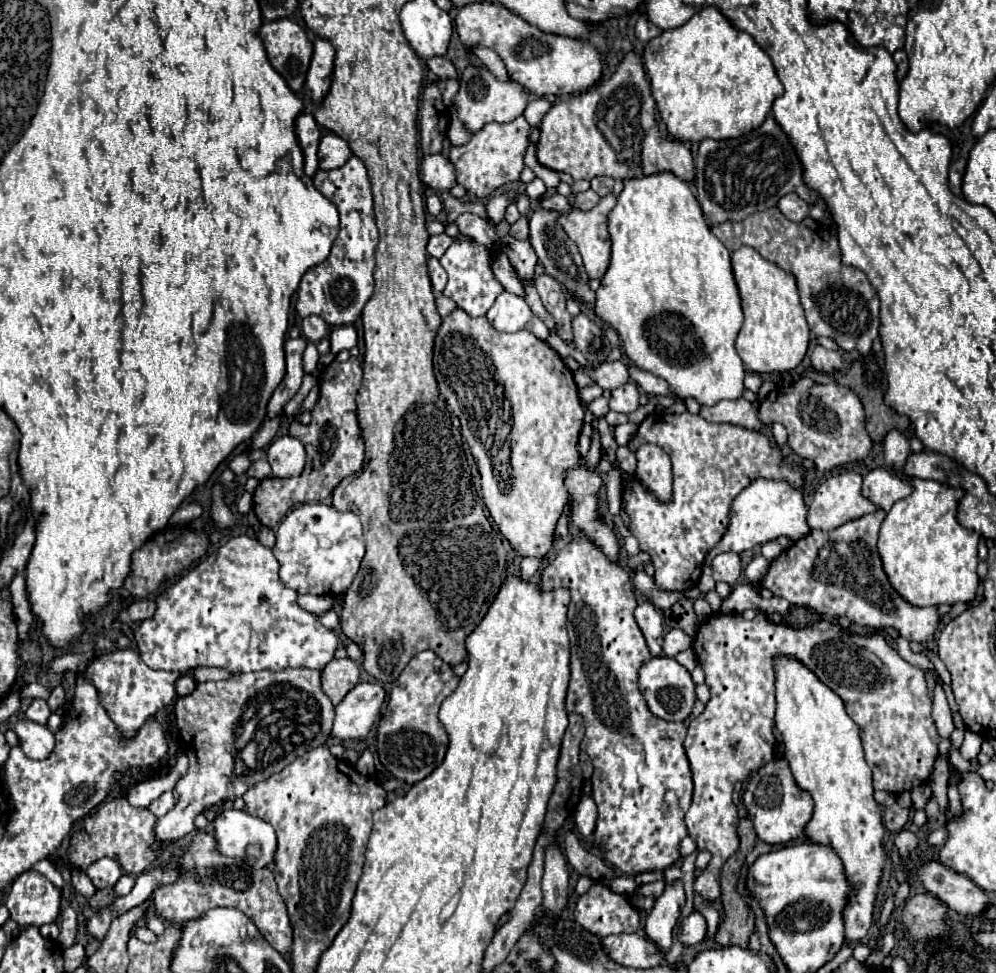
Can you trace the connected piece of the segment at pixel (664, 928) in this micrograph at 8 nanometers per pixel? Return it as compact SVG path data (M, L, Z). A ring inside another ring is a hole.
M676 880L672 884L666 884L664 892L656 898L648 918L646 918L646 936L662 948L662 952L668 952L672 946L672 930L680 918L680 910L684 908L686 896L682 882Z

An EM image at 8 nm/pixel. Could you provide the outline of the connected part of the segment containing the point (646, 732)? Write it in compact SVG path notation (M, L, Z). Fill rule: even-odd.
M576 536L542 570L540 590L548 592L554 588L570 590L568 636L572 676L566 696L566 712L582 714L586 724L586 734L580 748L590 756L594 764L592 798L598 806L598 824L592 834L594 844L602 852L606 862L626 874L666 870L680 860L678 844L684 836L688 836L684 814L692 802L692 772L682 746L682 740L686 738L686 726L682 722L656 718L648 710L638 690L638 670L646 660L652 658L652 654L648 652L642 630L634 618L634 610L638 604L630 574L622 566L608 562L606 556L602 556L602 552L598 552L598 548L590 544L590 540L586 540L584 536ZM668 790L676 792L678 808L666 806L664 794Z

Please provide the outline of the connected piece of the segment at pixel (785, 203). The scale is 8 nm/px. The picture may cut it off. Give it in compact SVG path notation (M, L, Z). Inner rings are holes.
M786 194L786 196L782 196L778 200L778 208L780 208L780 212L786 218L790 218L794 222L802 222L808 216L808 212L810 212L810 206L798 194Z

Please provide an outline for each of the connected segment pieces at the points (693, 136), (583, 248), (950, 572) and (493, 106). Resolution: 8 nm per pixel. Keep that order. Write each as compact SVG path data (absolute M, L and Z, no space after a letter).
M714 6L702 8L686 24L664 30L650 40L644 48L644 68L650 78L660 118L666 124L668 134L680 142L700 142L704 138L728 140L748 134L766 120L772 102L784 92L770 56L766 56L750 34L734 28Z
M608 194L600 198L600 202L588 210L572 210L570 214L562 216L562 226L566 234L576 242L584 266L590 278L602 278L610 264L610 236L608 236L608 214L616 206L616 196Z
M910 478L910 486L912 494L890 508L880 528L878 552L890 582L898 588L900 596L918 606L954 606L956 602L974 600L980 536L960 526L956 518L964 490L922 478Z
M468 66L460 76L460 90L454 98L454 108L458 112L458 118L464 122L464 126L470 132L478 132L482 126L490 122L510 122L516 116L524 114L528 104L528 94L518 82L500 82L492 76L492 72L486 66Z

